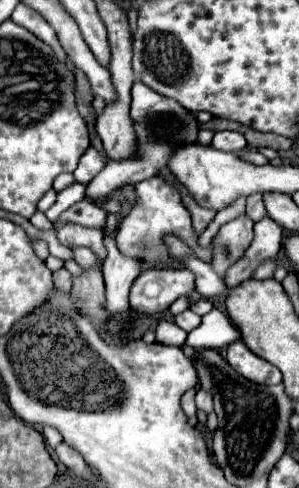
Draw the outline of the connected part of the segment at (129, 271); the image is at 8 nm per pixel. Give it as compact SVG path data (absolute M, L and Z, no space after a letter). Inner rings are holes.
M113 236L105 238L105 246L109 252L107 260L103 262L103 278L107 288L105 308L109 310L109 314L115 316L129 308L129 288L141 272L141 260L123 256Z

